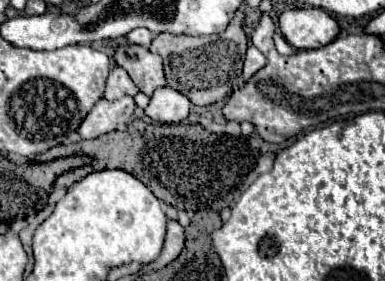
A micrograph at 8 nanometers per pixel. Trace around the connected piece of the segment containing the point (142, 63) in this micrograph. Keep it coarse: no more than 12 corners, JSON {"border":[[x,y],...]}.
{"border":[[121,44],[115,62],[151,96],[165,86],[159,54]]}

